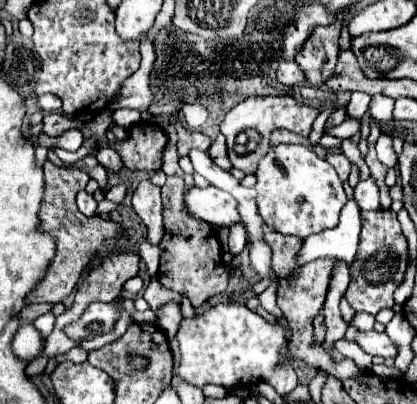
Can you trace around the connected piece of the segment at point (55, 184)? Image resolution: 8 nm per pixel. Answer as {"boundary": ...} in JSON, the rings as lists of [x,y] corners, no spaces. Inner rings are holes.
{"boundary":[[[44,161],[44,175],[46,175],[46,191],[40,207],[42,229],[50,231],[58,239],[58,255],[46,273],[44,283],[36,287],[34,295],[28,295],[28,303],[60,303],[64,301],[76,287],[82,271],[92,265],[98,257],[100,247],[106,241],[114,241],[124,233],[124,227],[116,221],[104,221],[100,217],[86,217],[76,207],[76,193],[82,191],[88,183],[88,173],[76,167],[56,167],[52,161]]]}

